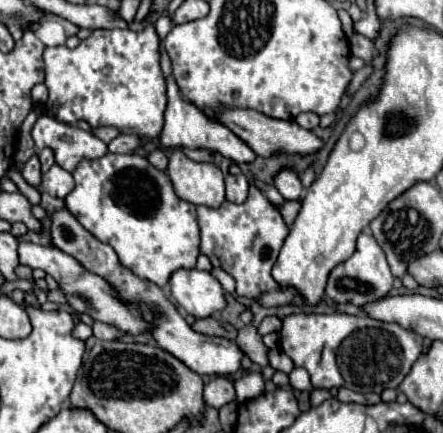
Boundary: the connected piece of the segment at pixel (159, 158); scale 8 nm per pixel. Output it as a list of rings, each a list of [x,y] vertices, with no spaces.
[[[157,148],[157,150],[153,150],[149,156],[149,162],[155,166],[155,168],[159,168],[159,170],[165,170],[167,168],[167,156],[165,156],[165,152],[161,150],[161,148]]]

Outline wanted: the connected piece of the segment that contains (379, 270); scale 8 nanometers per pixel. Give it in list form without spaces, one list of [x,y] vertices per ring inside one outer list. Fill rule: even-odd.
[[[361,234],[357,238],[355,254],[351,258],[347,258],[343,264],[339,264],[329,274],[329,282],[327,282],[327,290],[325,292],[335,302],[351,302],[355,306],[361,306],[361,304],[375,302],[375,300],[387,296],[391,288],[393,288],[393,274],[389,270],[385,252],[379,248],[379,244],[375,244],[373,236]]]

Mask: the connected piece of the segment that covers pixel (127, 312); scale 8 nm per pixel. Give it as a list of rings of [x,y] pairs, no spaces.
[[[19,242],[19,262],[29,266],[29,268],[41,268],[45,270],[49,276],[53,276],[57,280],[57,284],[65,290],[69,306],[73,310],[77,310],[79,314],[89,314],[93,320],[101,320],[107,324],[117,326],[119,330],[127,332],[127,334],[139,334],[139,332],[149,332],[151,326],[141,318],[139,310],[135,304],[123,304],[121,300],[117,300],[115,290],[97,274],[87,272],[73,256],[59,252],[53,246],[39,246],[33,242]]]

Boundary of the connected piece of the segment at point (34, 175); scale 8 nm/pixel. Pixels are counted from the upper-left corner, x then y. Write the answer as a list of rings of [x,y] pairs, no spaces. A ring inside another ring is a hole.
[[[33,154],[33,156],[23,164],[21,174],[23,174],[23,178],[25,178],[31,186],[39,186],[39,184],[41,184],[41,168],[39,168],[39,158],[37,158],[37,154]]]

